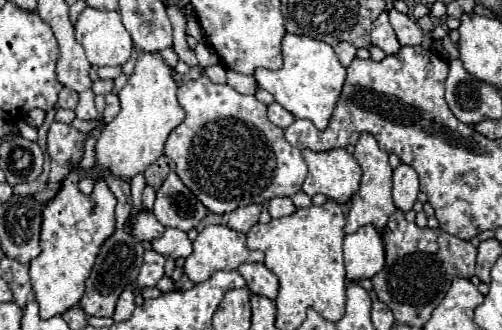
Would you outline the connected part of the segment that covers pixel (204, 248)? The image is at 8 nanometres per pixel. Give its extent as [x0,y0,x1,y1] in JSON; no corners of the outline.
[184,225,264,283]

